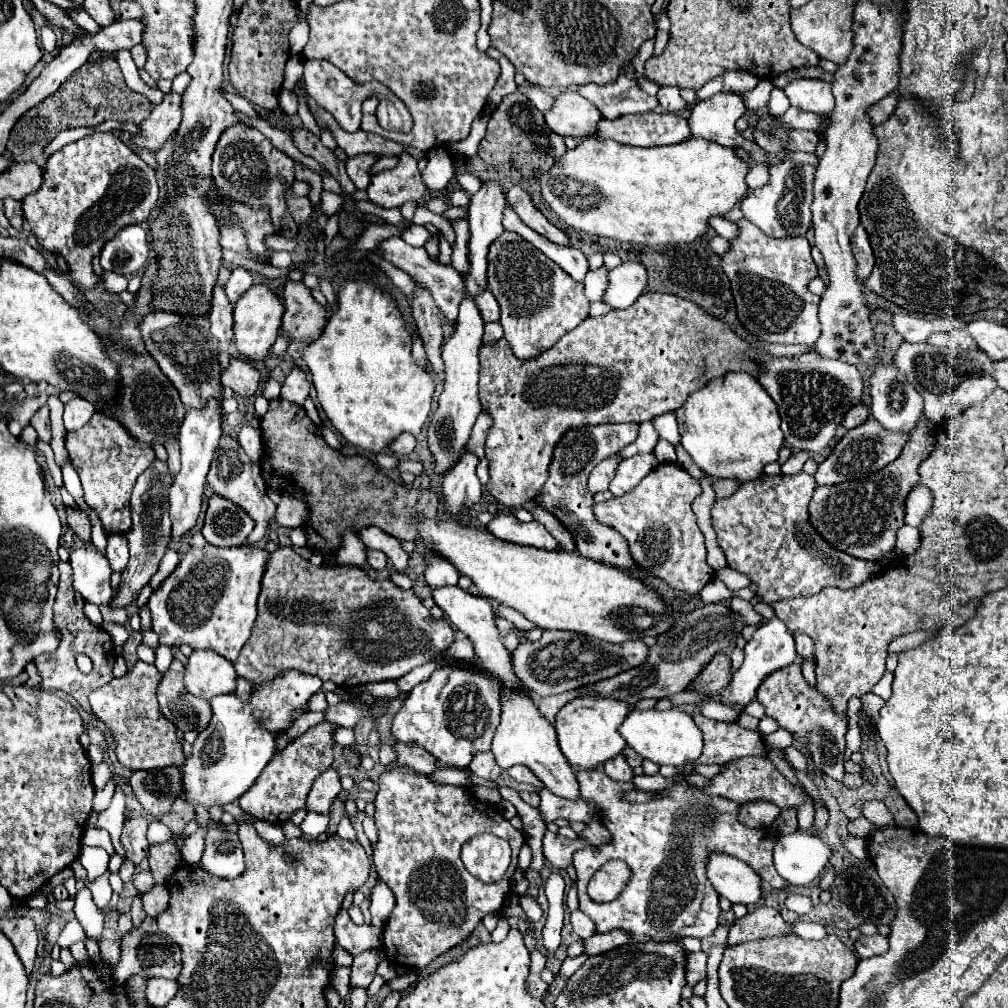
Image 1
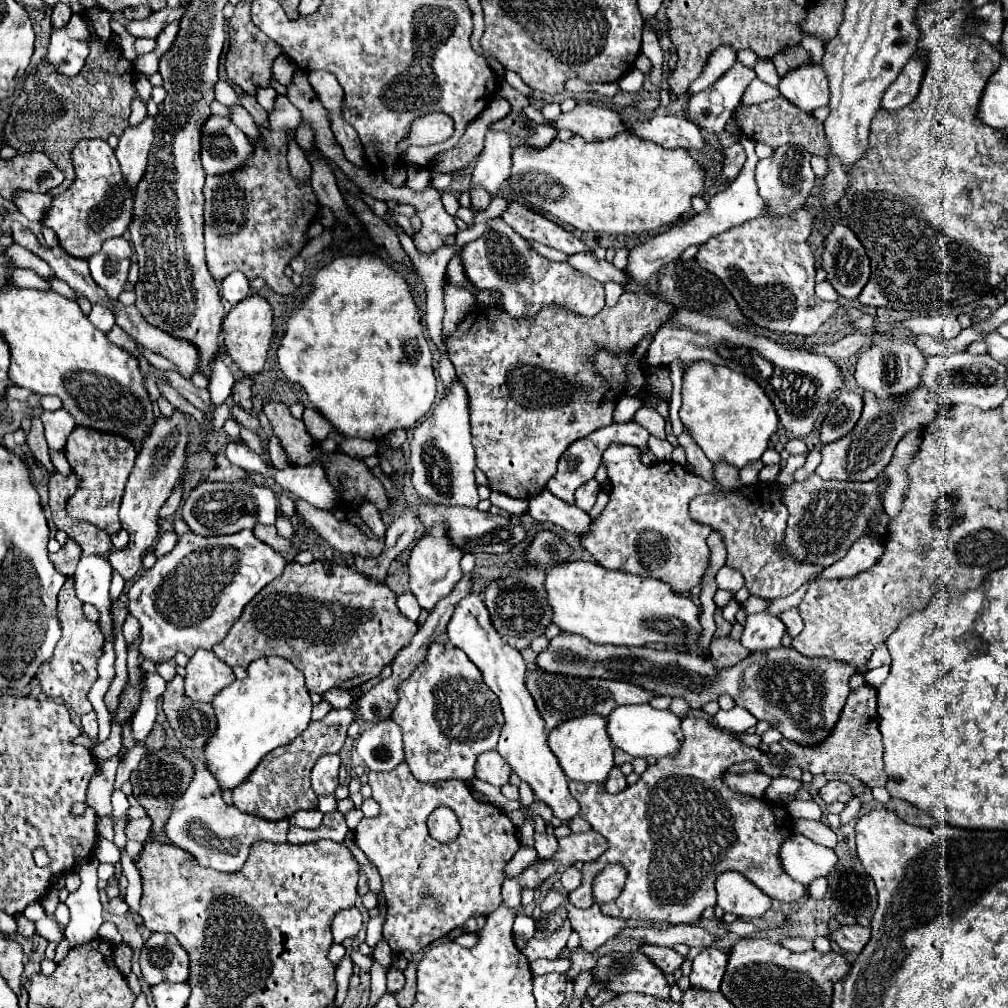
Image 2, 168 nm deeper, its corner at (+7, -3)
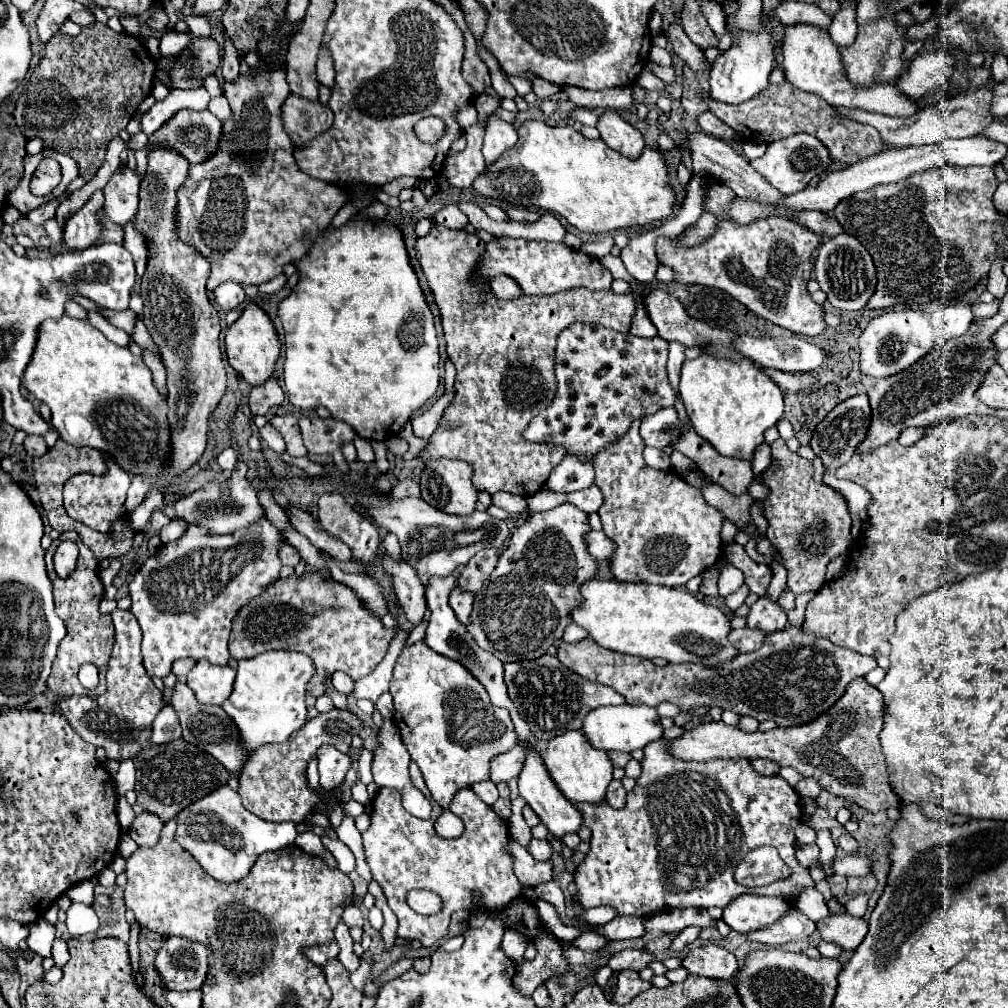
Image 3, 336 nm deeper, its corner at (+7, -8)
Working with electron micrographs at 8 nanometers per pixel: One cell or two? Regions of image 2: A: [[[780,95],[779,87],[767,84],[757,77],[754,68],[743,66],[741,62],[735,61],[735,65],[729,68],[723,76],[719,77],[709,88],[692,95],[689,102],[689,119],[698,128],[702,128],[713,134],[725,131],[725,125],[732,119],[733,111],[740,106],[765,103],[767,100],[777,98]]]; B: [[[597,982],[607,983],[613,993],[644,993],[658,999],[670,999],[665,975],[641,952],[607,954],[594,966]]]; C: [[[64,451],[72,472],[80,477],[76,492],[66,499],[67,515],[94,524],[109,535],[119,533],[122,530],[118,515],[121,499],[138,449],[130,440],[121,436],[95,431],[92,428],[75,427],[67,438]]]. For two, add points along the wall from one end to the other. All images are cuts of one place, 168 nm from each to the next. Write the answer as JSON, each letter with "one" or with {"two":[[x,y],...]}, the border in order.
{"A":{"two":[[756,77],[748,84],[741,96],[741,105]]},"B":"one","C":"one"}

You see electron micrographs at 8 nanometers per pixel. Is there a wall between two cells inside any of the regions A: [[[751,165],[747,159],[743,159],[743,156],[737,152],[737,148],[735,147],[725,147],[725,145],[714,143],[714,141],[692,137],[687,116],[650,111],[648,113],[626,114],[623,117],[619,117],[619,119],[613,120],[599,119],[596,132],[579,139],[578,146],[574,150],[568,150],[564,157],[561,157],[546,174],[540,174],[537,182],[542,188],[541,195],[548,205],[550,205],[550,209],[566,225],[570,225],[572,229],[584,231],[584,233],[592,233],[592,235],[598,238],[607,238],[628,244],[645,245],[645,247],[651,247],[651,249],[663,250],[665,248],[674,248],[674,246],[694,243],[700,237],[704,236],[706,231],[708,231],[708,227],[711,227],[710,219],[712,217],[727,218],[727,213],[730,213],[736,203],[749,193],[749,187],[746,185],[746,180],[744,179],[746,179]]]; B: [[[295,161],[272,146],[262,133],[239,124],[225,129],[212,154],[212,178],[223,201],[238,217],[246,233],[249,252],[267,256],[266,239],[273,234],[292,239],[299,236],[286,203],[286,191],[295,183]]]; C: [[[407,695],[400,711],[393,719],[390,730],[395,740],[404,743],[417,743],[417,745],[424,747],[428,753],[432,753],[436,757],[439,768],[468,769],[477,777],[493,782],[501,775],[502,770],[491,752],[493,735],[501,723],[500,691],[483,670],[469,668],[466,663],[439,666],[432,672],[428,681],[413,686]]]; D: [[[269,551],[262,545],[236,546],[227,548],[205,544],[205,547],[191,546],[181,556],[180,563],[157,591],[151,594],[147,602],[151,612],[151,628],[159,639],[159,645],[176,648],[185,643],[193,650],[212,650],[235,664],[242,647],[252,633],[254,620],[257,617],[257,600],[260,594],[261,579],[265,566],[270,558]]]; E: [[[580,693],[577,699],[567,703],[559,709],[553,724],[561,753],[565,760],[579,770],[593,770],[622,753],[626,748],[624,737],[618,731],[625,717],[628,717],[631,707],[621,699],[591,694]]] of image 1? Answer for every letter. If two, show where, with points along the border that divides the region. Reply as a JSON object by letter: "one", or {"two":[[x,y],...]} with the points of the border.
{"A":{"two":[[690,136],[671,145],[647,147],[622,144],[613,139],[586,137]]},"B":{"two":[[220,195],[233,201],[240,201],[254,209],[262,206],[270,215],[276,233]]},"C":{"two":[[490,751],[478,751],[469,762],[468,768]]},"D":"one","E":"one"}

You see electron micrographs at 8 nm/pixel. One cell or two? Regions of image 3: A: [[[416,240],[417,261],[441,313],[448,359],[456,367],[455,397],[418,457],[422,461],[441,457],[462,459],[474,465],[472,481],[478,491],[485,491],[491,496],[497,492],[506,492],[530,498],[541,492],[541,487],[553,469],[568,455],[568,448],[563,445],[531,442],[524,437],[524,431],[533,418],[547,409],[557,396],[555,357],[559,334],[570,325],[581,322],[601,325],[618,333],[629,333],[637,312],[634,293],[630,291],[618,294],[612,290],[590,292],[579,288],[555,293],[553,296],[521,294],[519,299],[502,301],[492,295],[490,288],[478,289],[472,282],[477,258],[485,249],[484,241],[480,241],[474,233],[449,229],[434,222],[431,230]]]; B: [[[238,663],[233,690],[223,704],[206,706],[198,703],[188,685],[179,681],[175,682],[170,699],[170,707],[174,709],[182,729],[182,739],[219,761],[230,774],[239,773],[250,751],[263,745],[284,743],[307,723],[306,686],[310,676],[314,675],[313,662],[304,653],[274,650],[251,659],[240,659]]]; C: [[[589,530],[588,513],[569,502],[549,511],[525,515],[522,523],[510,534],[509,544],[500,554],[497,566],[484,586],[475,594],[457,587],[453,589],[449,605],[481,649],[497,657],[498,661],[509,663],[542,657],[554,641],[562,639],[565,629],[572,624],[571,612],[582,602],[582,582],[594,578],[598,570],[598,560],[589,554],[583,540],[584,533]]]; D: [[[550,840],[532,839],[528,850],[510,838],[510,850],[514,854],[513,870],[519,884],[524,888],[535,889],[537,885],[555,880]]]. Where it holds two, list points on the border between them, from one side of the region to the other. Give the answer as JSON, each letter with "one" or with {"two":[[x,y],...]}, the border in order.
{"A":"one","B":{"two":[[220,705],[237,730],[237,741],[240,747],[243,750],[249,751]]},"C":{"two":[[474,594],[471,622],[468,628]]},"D":{"two":[[528,849],[539,860],[549,859]]}}

